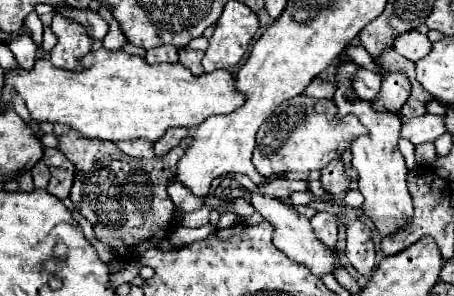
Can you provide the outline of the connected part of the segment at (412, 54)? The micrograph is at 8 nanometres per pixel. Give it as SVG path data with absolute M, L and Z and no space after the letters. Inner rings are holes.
M408 31L394 39L394 49L396 49L396 53L400 53L402 57L406 57L410 61L418 61L432 49L432 43L426 35L418 33L418 31Z

